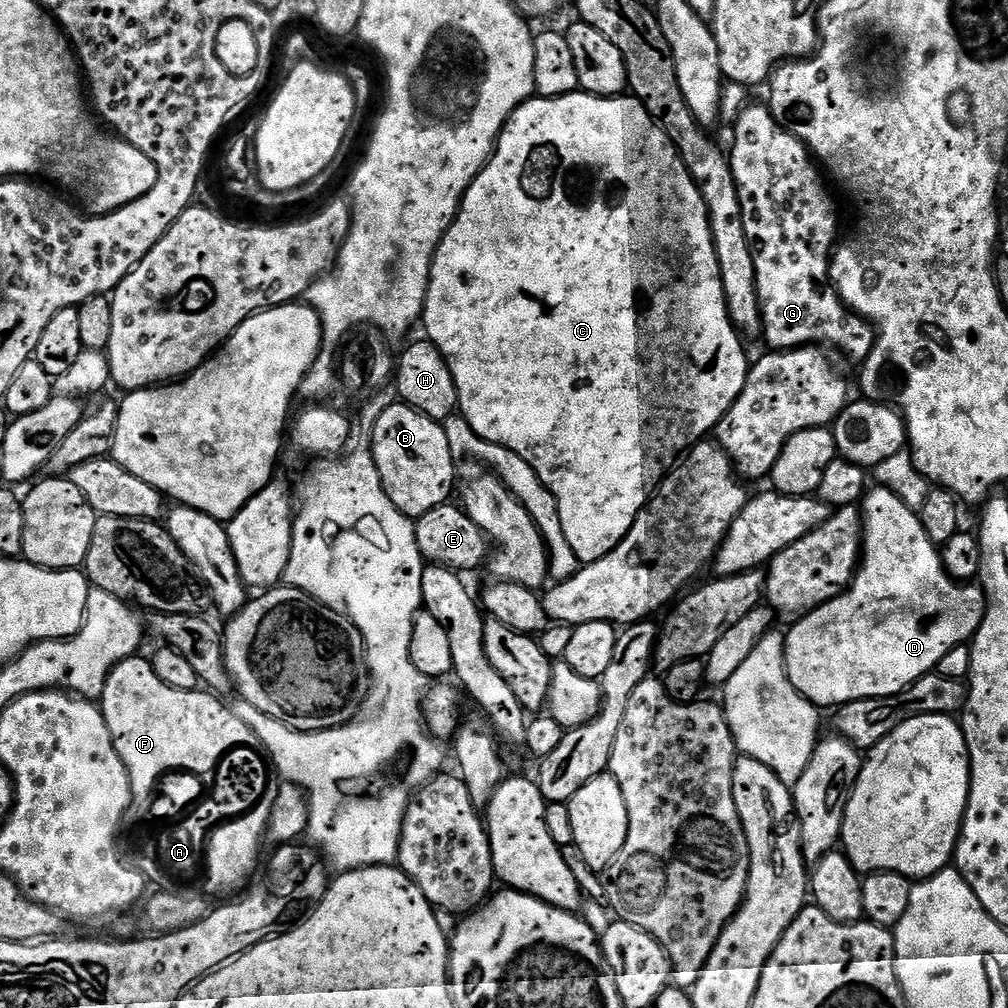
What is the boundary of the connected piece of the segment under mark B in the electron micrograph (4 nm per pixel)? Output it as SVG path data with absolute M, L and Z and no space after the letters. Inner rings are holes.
M393 402L371 425L370 432L370 451L378 466L382 486L400 513L415 518L453 499L458 460L450 450L450 442L446 442L441 421L431 420L406 403Z

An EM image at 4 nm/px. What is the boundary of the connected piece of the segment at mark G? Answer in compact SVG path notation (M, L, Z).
M749 103L736 117L734 127L730 159L742 206L742 226L746 226L746 242L750 242L750 254L754 258L758 302L764 319L763 343L768 343L767 347L772 350L809 346L841 348L852 360L867 360L876 344L872 325L847 308L839 296L819 294L830 283L830 257L837 240L836 204L820 177L817 161L797 136L790 134L772 117L772 109L767 103Z

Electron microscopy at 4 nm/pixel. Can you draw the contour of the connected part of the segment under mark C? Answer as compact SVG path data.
M577 90L568 96L533 98L527 100L522 106L518 106L518 110L514 110L514 114L500 132L500 137L496 139L496 150L489 158L488 165L476 175L474 182L466 190L464 201L460 204L460 213L456 215L456 221L450 225L442 242L436 245L428 279L428 293L424 303L423 324L425 330L428 331L425 332L427 339L432 341L432 345L439 350L442 358L446 358L446 366L450 366L450 374L454 378L454 386L458 394L459 415L466 418L466 422L474 430L474 434L480 436L480 439L494 442L506 450L514 450L514 454L523 458L534 470L534 474L538 474L538 478L544 483L546 490L550 490L550 494L554 494L554 502L558 502L558 518L562 518L562 531L566 533L566 542L570 542L570 550L574 550L574 554L584 564L593 564L596 560L606 558L606 554L613 552L622 542L622 538L626 538L626 534L630 534L637 514L647 506L650 499L648 483L652 483L652 486L659 485L673 465L677 463L681 454L687 453L693 446L701 443L707 437L704 436L707 432L709 435L720 425L720 419L730 410L730 406L734 406L738 394L742 394L750 367L750 359L748 360L747 354L744 353L745 341L736 331L736 327L732 325L732 320L728 316L706 202L702 198L698 186L690 178L686 166L681 162L675 146L668 140L668 136L660 129L659 124L653 120L652 115L631 94L592 96L589 92Z

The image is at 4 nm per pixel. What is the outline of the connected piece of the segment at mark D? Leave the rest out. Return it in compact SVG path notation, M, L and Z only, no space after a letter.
M876 486L865 495L862 501L862 523L864 526L862 559L860 567L856 570L856 576L852 580L852 585L849 586L847 592L841 592L833 600L826 601L825 604L820 605L808 615L799 617L793 623L796 625L790 630L787 629L784 641L784 665L788 671L790 682L811 704L815 704L821 710L827 710L827 708L836 710L839 709L840 705L849 704L855 700L898 695L914 682L918 682L918 678L922 678L928 672L936 671L938 662L942 662L942 658L946 658L946 654L950 650L954 650L959 644L968 644L980 628L980 623L984 617L983 590L975 583L954 580L948 575L944 563L940 560L940 548L933 544L931 538L926 534L918 512L906 506L906 502L895 496L890 489Z

